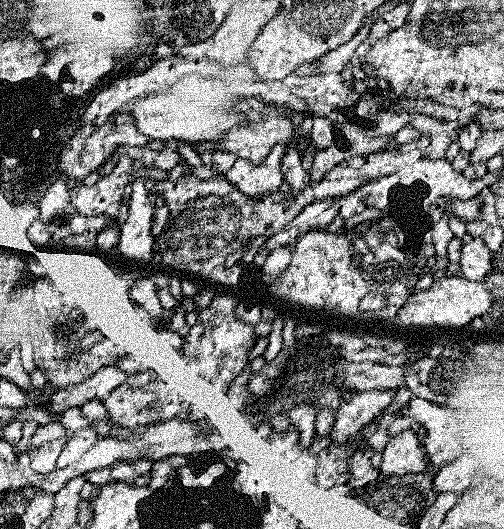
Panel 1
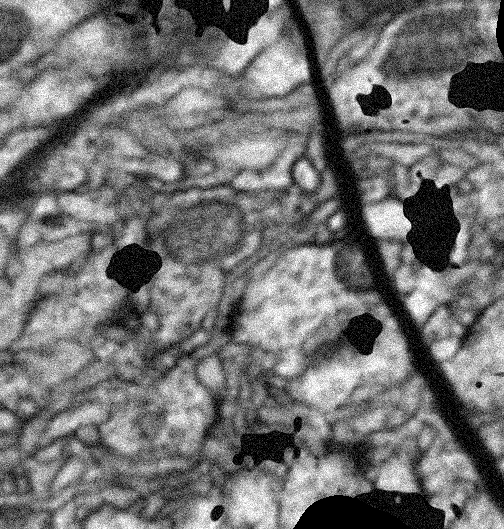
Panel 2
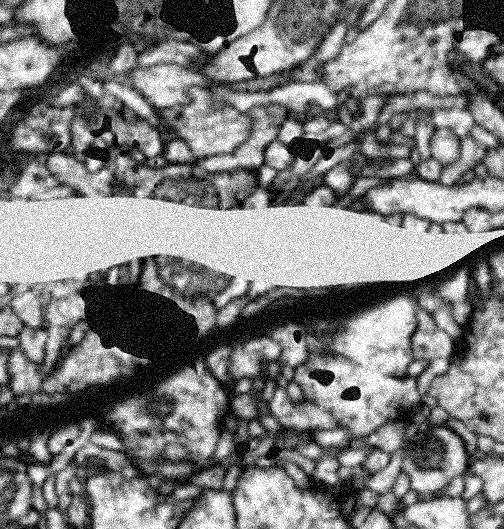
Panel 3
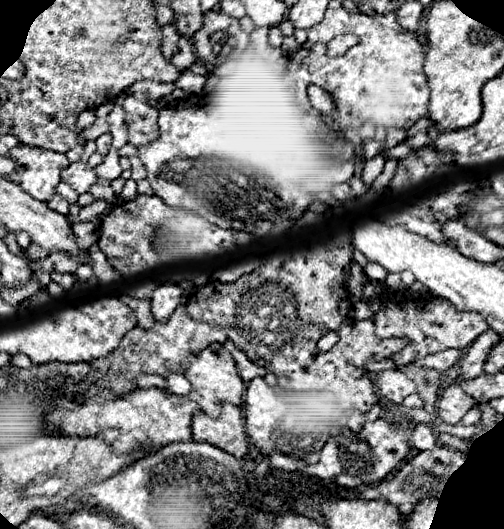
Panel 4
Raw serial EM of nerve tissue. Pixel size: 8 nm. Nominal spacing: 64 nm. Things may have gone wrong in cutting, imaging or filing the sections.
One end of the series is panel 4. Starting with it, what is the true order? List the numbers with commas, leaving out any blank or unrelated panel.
4, 3, 2, 1

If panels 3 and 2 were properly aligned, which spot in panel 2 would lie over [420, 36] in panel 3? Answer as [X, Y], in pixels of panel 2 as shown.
[403, 81]

